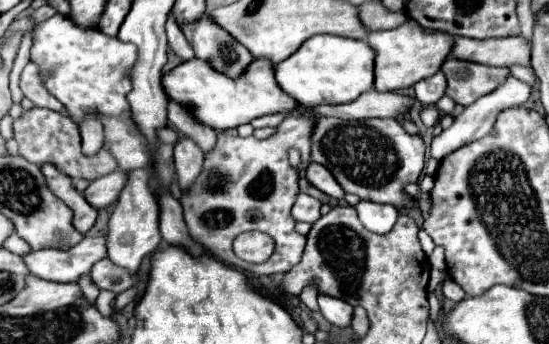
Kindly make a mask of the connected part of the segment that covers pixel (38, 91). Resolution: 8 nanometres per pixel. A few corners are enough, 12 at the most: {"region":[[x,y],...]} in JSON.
{"region":[[32,62],[20,74],[20,90],[38,108],[62,110]]}

